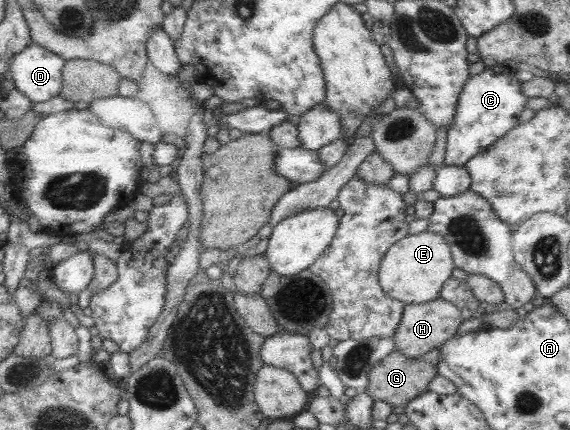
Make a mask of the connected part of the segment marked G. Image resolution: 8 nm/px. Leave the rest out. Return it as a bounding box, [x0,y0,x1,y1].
[366,349,441,407]

